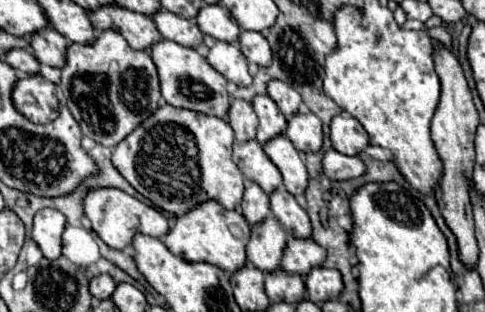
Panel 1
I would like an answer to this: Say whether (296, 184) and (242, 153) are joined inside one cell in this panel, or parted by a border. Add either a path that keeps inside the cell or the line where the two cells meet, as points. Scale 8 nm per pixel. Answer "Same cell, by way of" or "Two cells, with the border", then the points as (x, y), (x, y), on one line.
Two cells, with the border (262, 145), (265, 154), (269, 156), (271, 162), (281, 171), (283, 177), (282, 185)

